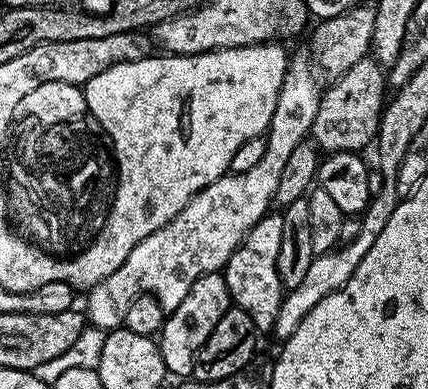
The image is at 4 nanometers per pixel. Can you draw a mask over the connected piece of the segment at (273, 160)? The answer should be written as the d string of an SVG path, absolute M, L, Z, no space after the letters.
M293 56L274 107L274 115L268 124L266 134L266 155L250 167L250 171L229 172L206 187L170 223L158 227L146 239L140 249L144 253L144 265L136 266L131 260L122 263L119 272L110 275L87 292L84 313L93 328L101 331L119 330L132 306L132 301L142 292L151 293L164 309L165 314L173 313L186 299L186 291L194 287L198 279L207 273L219 273L224 264L234 255L242 239L273 208L272 196L278 189L278 179L290 160L294 147L302 143L312 132L312 124L318 115L322 96L322 84L316 78L313 62L304 57Z

